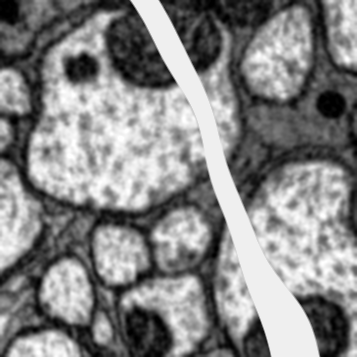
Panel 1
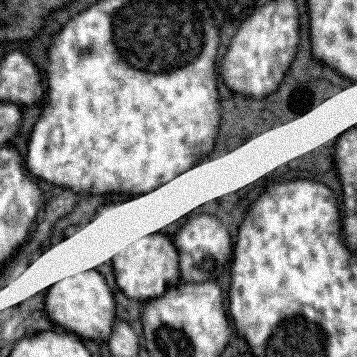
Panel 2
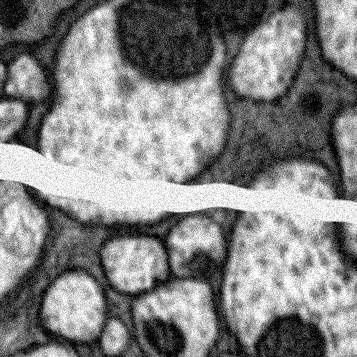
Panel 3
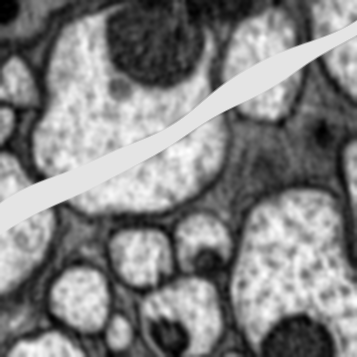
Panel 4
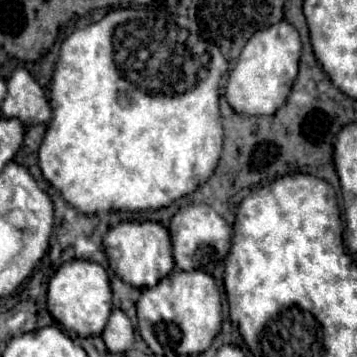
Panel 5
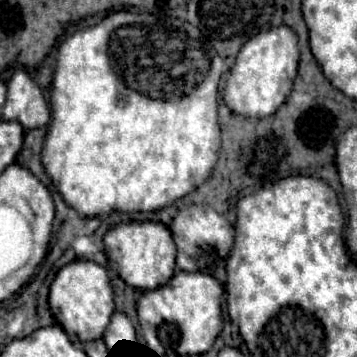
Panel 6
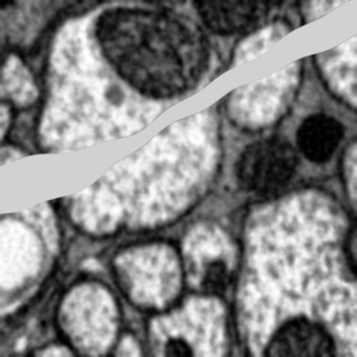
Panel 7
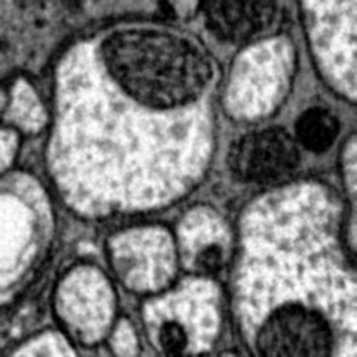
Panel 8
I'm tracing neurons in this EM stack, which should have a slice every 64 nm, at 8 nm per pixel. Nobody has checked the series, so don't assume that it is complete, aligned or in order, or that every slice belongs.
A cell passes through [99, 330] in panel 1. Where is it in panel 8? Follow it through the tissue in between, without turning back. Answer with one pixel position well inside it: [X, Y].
[124, 343]

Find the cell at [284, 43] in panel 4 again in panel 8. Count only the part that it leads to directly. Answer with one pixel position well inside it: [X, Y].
[261, 77]

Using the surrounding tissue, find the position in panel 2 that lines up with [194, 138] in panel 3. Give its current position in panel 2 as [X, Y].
[183, 134]

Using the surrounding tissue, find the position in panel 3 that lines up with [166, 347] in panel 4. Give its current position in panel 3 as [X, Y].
[162, 350]

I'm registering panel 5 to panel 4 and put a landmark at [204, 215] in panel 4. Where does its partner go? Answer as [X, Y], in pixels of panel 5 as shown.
[200, 208]

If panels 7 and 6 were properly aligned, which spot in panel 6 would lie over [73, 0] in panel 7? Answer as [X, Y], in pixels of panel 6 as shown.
[80, 20]

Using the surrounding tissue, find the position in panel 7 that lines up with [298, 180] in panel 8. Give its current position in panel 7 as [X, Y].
[302, 190]

